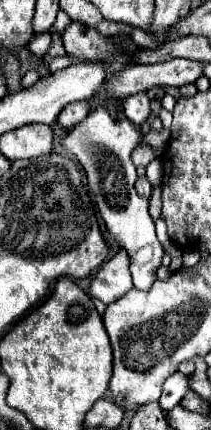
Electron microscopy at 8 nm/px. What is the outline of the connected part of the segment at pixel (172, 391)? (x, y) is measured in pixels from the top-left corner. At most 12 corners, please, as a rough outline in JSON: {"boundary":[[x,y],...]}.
{"boundary":[[180,372],[162,384],[160,406],[172,410],[188,392],[188,378]]}

